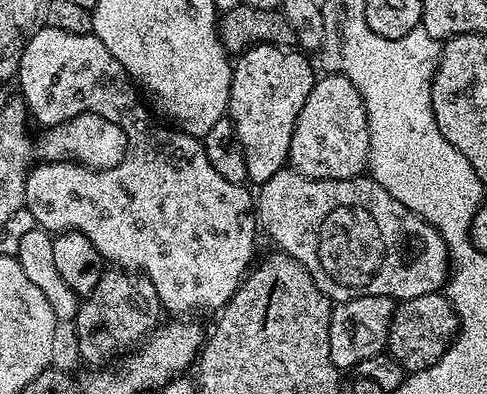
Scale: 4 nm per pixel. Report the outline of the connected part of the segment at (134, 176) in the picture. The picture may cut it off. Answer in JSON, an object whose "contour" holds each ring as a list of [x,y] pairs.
{"contour":[[[43,26],[32,40],[28,40],[20,56],[17,82],[22,93],[21,101],[33,121],[35,118],[42,128],[59,126],[77,114],[99,114],[112,122],[122,122],[122,126],[126,126],[126,134],[134,138],[134,158],[130,158],[126,166],[118,166],[118,170],[108,168],[110,174],[97,174],[79,162],[39,161],[26,176],[25,209],[29,217],[47,232],[78,230],[92,240],[107,263],[123,270],[141,272],[156,288],[163,311],[190,310],[193,306],[211,312],[221,310],[238,291],[238,285],[252,264],[250,256],[254,252],[256,231],[255,195],[251,191],[249,194],[241,182],[224,180],[224,176],[212,168],[212,160],[208,160],[199,139],[163,124],[153,113],[150,115],[142,107],[139,91],[120,60],[116,60],[116,56],[112,56],[112,52],[108,52],[92,32],[60,32],[60,28]]]}

